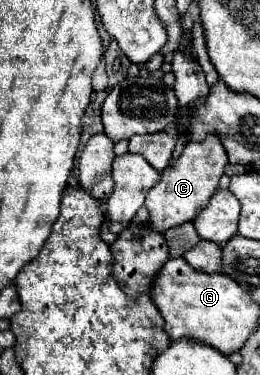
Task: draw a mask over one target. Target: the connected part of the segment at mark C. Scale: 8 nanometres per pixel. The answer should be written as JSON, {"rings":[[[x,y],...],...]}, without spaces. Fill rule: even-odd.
{"rings":[[[209,136],[209,140],[203,142],[189,142],[183,154],[177,158],[175,166],[169,166],[161,174],[161,184],[157,184],[157,188],[153,188],[145,200],[145,208],[149,210],[147,228],[163,234],[169,228],[193,222],[205,208],[213,192],[219,188],[219,178],[223,176],[225,166],[227,166],[225,148],[221,148],[217,136]]]}

